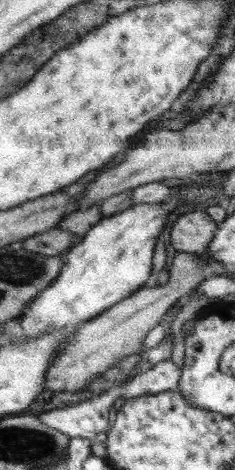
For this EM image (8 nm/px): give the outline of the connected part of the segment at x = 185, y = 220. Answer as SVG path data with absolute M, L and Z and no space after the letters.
M193 211L176 217L170 240L176 253L206 254L217 231L216 223L206 212Z

